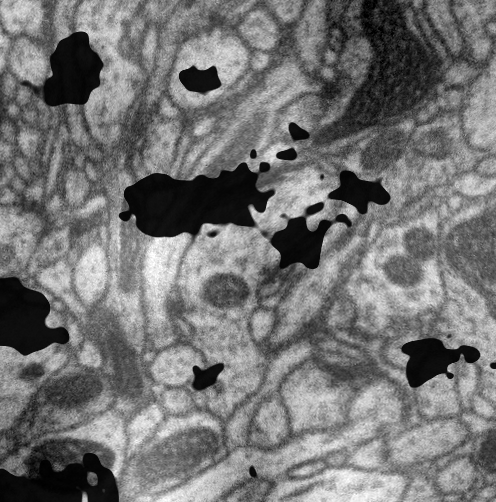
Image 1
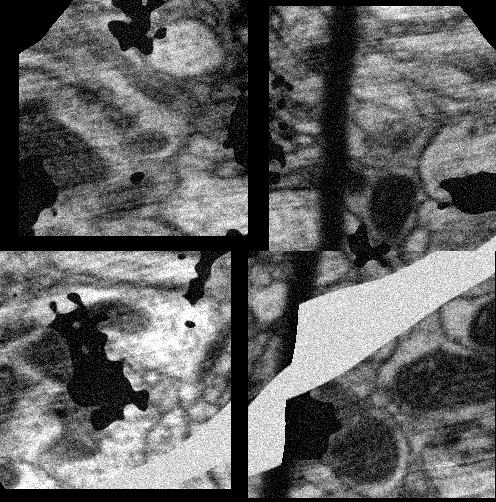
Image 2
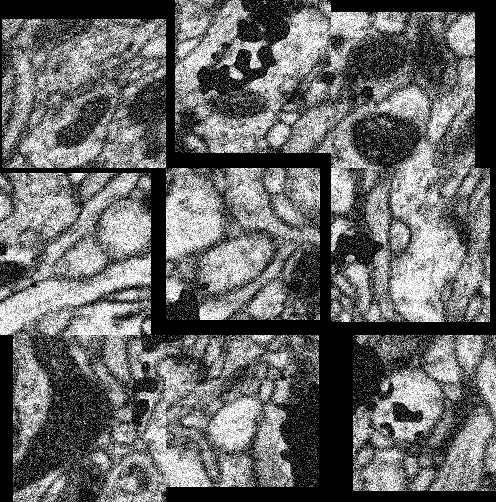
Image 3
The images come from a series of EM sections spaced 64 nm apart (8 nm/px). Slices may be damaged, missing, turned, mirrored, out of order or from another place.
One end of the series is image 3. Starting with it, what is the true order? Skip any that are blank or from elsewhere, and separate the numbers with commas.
3, 1, 2

